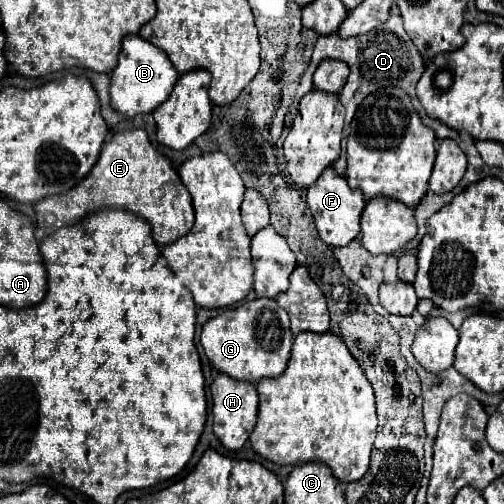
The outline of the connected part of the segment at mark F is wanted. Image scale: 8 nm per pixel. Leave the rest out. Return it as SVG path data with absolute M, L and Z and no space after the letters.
M328 167L320 175L320 179L308 187L306 201L308 201L308 209L310 209L310 213L316 221L318 233L320 233L324 243L342 247L342 245L348 245L352 239L358 237L358 233L360 233L360 215L362 215L362 209L364 209L366 201L364 201L360 189L352 191L348 187L346 177L338 175L332 167Z

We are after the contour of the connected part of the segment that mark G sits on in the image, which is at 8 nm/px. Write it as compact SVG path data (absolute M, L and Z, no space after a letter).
M250 299L240 307L224 311L206 321L200 343L208 361L216 369L238 381L258 383L264 377L278 377L286 369L292 349L288 313L280 309L274 299Z

